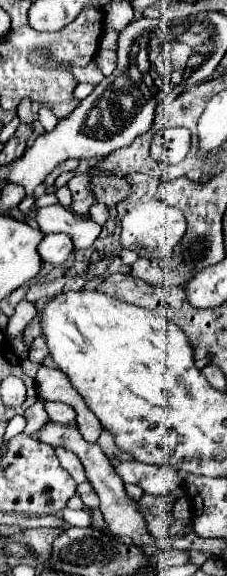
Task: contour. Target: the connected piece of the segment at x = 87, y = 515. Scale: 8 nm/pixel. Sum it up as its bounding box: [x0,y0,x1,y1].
[57,508,93,526]

